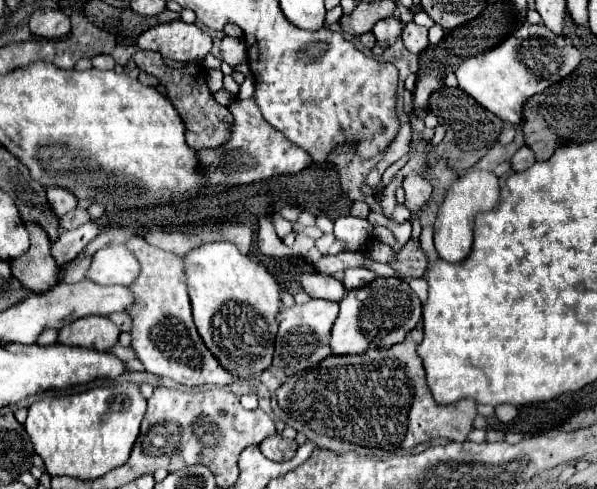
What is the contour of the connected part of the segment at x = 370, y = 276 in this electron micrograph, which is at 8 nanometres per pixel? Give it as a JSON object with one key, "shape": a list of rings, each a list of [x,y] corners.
{"shape":[[[352,267],[352,269],[346,269],[346,275],[344,275],[344,287],[346,289],[358,289],[358,287],[364,287],[368,285],[370,281],[376,279],[376,273],[368,267]]]}

